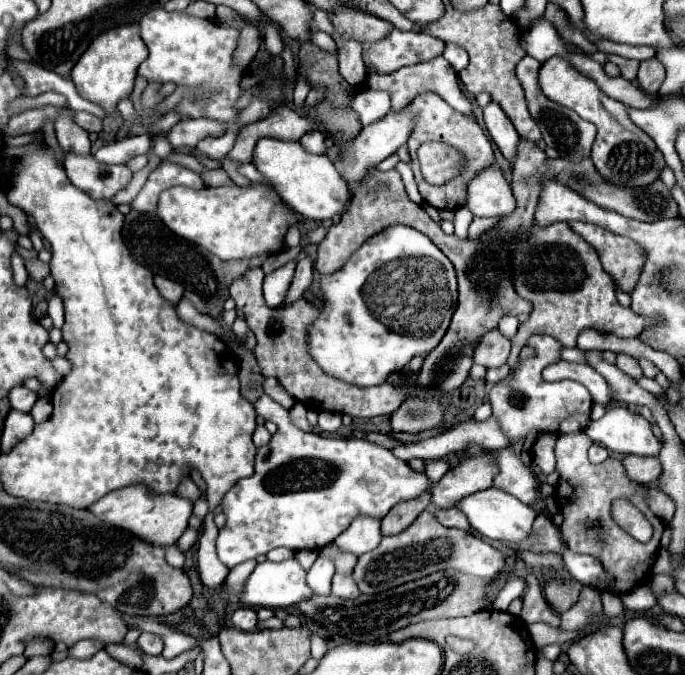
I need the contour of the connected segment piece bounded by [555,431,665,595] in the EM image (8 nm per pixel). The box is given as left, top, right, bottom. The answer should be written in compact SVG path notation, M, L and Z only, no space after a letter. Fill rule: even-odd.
M581 431L575 435L559 435L555 445L555 457L557 457L557 473L559 483L555 489L555 501L559 505L559 511L563 515L561 523L561 539L573 553L585 553L593 555L605 571L605 583L611 593L621 595L621 591L631 591L639 585L645 585L651 577L649 573L649 559L657 553L659 541L665 529L665 523L655 517L647 505L645 505L645 485L637 485L625 477L625 469L619 459L609 457L601 465L593 465L587 459L587 449L591 445L591 439ZM621 493L629 493L629 501L641 501L635 503L639 509L643 509L645 517L653 525L653 537L649 543L639 543L633 539L627 531L623 531L611 517L611 505L615 499L621 499Z

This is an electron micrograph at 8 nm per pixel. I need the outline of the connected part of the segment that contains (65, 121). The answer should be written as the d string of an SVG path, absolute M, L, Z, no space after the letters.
M65 107L61 115L57 115L55 131L57 131L57 141L63 151L75 151L77 155L89 155L89 149L91 149L89 135L83 127L77 127L77 123L73 123L71 109Z

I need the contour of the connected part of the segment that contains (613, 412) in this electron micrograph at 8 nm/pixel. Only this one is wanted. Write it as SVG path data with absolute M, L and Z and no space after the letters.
M607 407L607 413L599 419L599 421L591 421L589 427L585 429L585 433L599 445L615 451L615 453L623 453L623 455L643 455L643 457L655 457L661 451L661 441L653 435L651 423L647 419L643 419L641 415L631 413L625 407Z

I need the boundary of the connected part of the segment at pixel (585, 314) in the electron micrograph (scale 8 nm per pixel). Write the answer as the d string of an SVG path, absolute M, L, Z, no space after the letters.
M553 223L549 227L533 225L531 237L515 243L513 267L513 285L521 297L533 303L533 311L511 339L509 367L517 365L517 355L531 335L551 335L565 347L575 347L577 335L585 327L613 333L617 337L639 337L639 333L649 325L645 317L621 307L615 297L613 277L603 269L597 251L593 251L593 247L589 247L589 243L585 243L569 223Z

